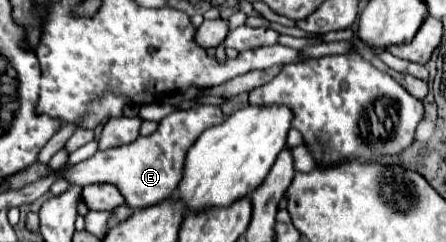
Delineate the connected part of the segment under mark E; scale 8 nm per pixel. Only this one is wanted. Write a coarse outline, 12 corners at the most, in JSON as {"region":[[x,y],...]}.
{"region":[[215,105],[161,119],[149,137],[67,169],[111,183],[131,209],[175,195],[187,149],[223,123]]}

